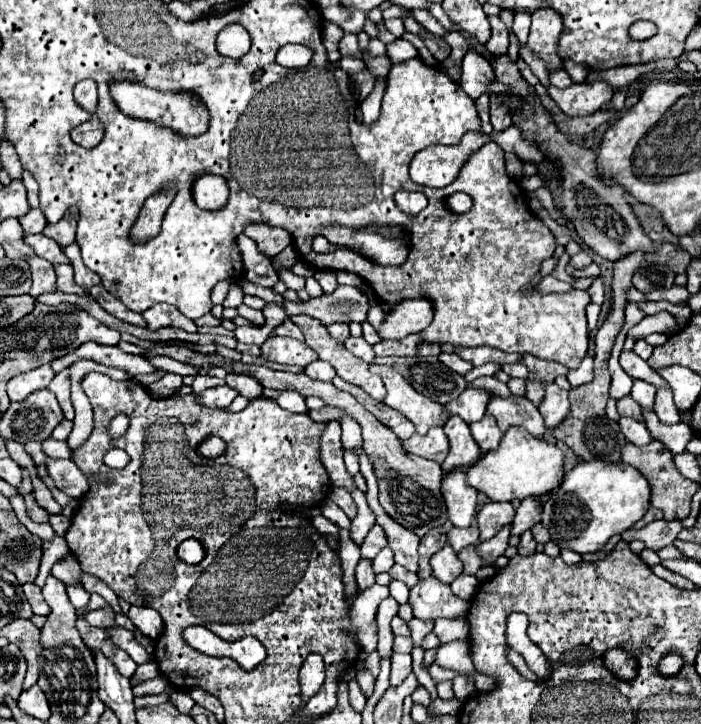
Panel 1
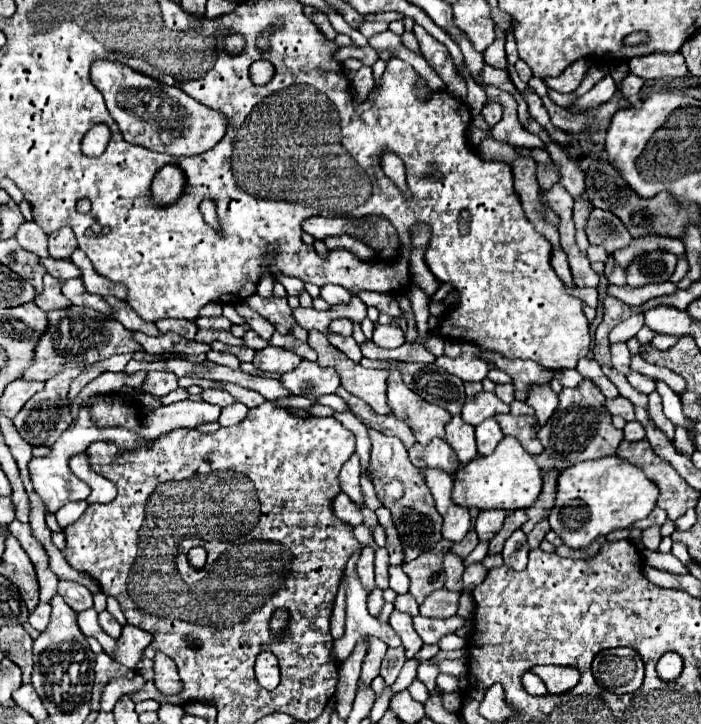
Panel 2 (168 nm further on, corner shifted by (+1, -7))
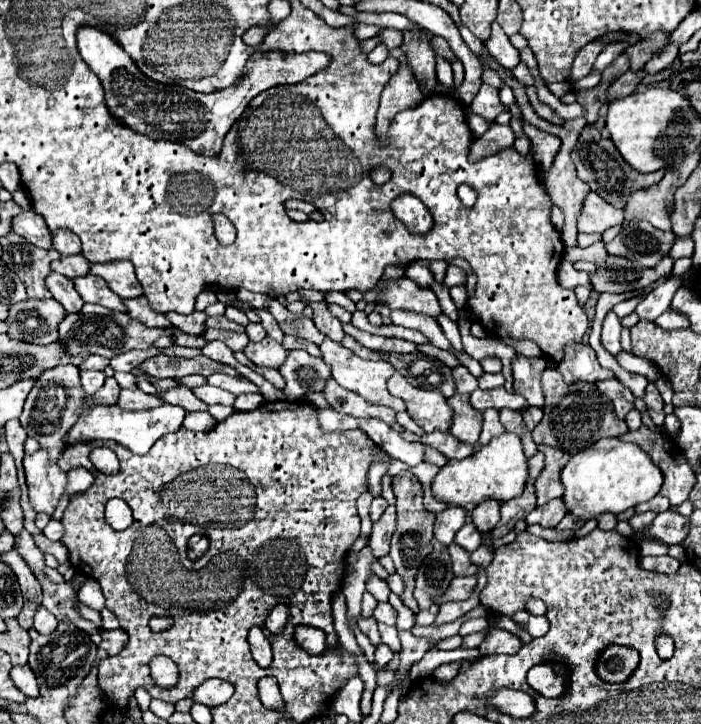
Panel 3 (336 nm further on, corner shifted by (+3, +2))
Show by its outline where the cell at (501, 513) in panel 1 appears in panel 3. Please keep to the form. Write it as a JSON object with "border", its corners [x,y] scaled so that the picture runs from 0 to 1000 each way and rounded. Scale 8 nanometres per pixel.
{"border":[[[689,692],[675,703],[675,722],[686,736],[698,736],[712,722],[712,692]]]}

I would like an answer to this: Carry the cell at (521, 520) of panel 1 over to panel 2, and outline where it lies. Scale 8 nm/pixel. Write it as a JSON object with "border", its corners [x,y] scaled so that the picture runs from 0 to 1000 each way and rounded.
{"border":[[[783,649],[783,652],[775,657],[775,677],[772,677],[769,688],[763,691],[763,696],[752,702],[755,718],[743,727],[743,732],[746,732],[749,738],[755,738],[757,729],[760,729],[769,718],[780,715],[783,707],[786,707],[786,702],[792,699],[792,688],[795,688],[795,657],[797,657],[795,649]]]}

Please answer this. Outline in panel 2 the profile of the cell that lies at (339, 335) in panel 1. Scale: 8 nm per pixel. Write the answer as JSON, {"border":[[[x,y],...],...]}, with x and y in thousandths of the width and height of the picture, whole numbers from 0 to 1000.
{"border":[[[484,439],[484,442],[475,442],[475,445],[469,448],[469,456],[484,459],[484,461],[489,461],[489,464],[498,464],[498,461],[504,459],[504,445],[495,442],[495,439]]]}

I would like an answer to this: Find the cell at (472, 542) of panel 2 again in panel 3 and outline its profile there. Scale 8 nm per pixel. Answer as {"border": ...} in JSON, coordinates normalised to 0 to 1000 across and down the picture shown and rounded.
{"border":[[[663,722],[649,739],[649,750],[672,764],[686,753],[686,736],[680,733],[680,728],[675,722]]]}

